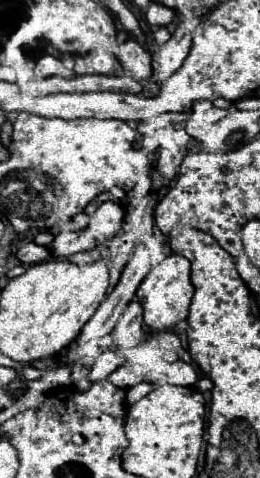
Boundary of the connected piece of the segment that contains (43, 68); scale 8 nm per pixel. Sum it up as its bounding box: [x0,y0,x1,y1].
[36,55,72,77]

